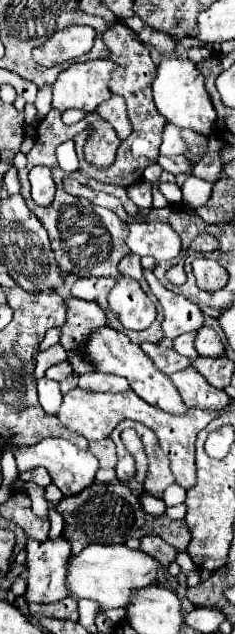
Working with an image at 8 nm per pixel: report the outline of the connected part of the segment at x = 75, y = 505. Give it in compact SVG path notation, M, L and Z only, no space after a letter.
M124 429L121 433L121 440L127 449L135 455L136 474L134 479L130 479L128 483L122 481L112 481L108 485L100 485L100 483L92 483L88 489L84 489L80 495L74 497L66 497L62 499L60 507L60 515L64 517L64 537L70 541L72 545L72 555L78 555L86 545L92 543L126 543L130 537L142 539L144 535L158 535L162 537L168 545L176 547L178 551L186 551L188 543L190 543L190 533L186 527L186 521L174 521L168 515L148 515L142 511L140 505L140 495L144 491L142 483L144 483L144 475L148 469L148 459L140 437L136 435L134 429Z

